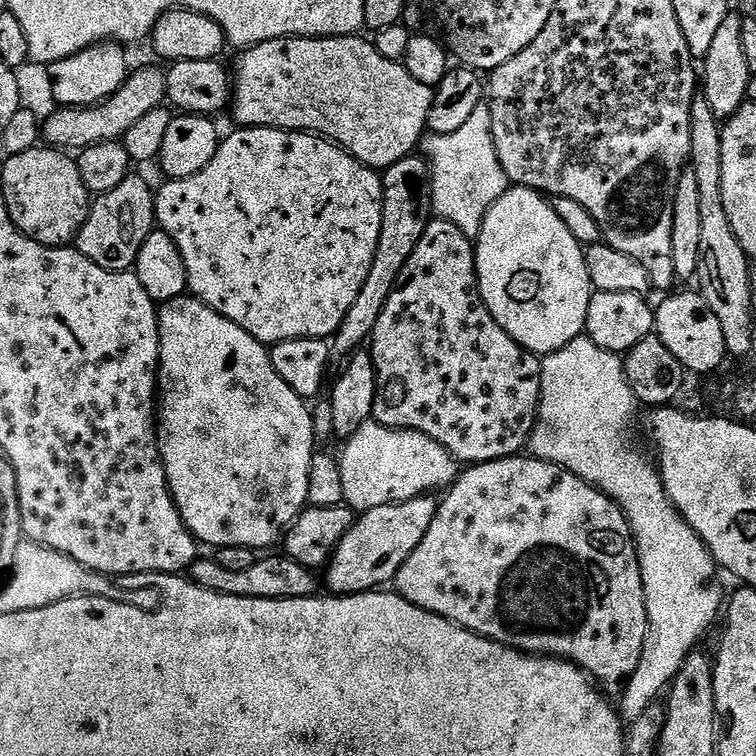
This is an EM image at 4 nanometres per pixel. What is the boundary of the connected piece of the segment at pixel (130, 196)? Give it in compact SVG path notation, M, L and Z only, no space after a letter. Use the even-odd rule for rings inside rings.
M130 174L119 186L114 186L114 190L99 193L91 201L88 217L75 238L74 247L83 256L90 258L90 262L102 266L102 270L127 272L135 269L138 250L142 250L142 242L146 242L146 238L156 227L156 197L153 185L148 185L142 177L136 174Z

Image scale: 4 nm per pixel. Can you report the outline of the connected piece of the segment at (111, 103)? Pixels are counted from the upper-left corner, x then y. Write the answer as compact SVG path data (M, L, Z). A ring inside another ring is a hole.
M163 67L129 71L124 85L104 103L85 108L57 107L56 113L49 120L43 121L43 139L57 150L79 150L94 146L98 142L120 140L126 134L126 130L130 130L130 126L135 126L142 117L150 114L150 110L161 107L167 94L168 74Z

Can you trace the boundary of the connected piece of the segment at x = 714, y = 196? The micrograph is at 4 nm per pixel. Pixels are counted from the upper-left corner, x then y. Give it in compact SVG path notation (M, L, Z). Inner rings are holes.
M703 98L692 101L690 110L690 171L698 178L699 203L702 213L702 243L698 249L700 270L698 273L698 291L706 298L710 310L718 318L722 326L722 338L726 338L728 356L748 356L752 352L752 272L748 269L750 258L742 250L738 238L734 238L734 230L730 226L730 218L726 218L726 206L722 202L722 120L710 110L710 102Z

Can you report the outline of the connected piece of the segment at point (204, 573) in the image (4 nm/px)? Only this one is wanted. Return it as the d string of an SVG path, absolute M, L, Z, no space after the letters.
M287 554L280 556L268 556L258 558L254 566L247 570L226 570L214 558L198 558L190 569L191 583L202 586L211 592L217 592L223 596L237 596L238 598L258 598L259 600L301 600L307 596L317 595L317 573L311 568L302 566L294 558Z

